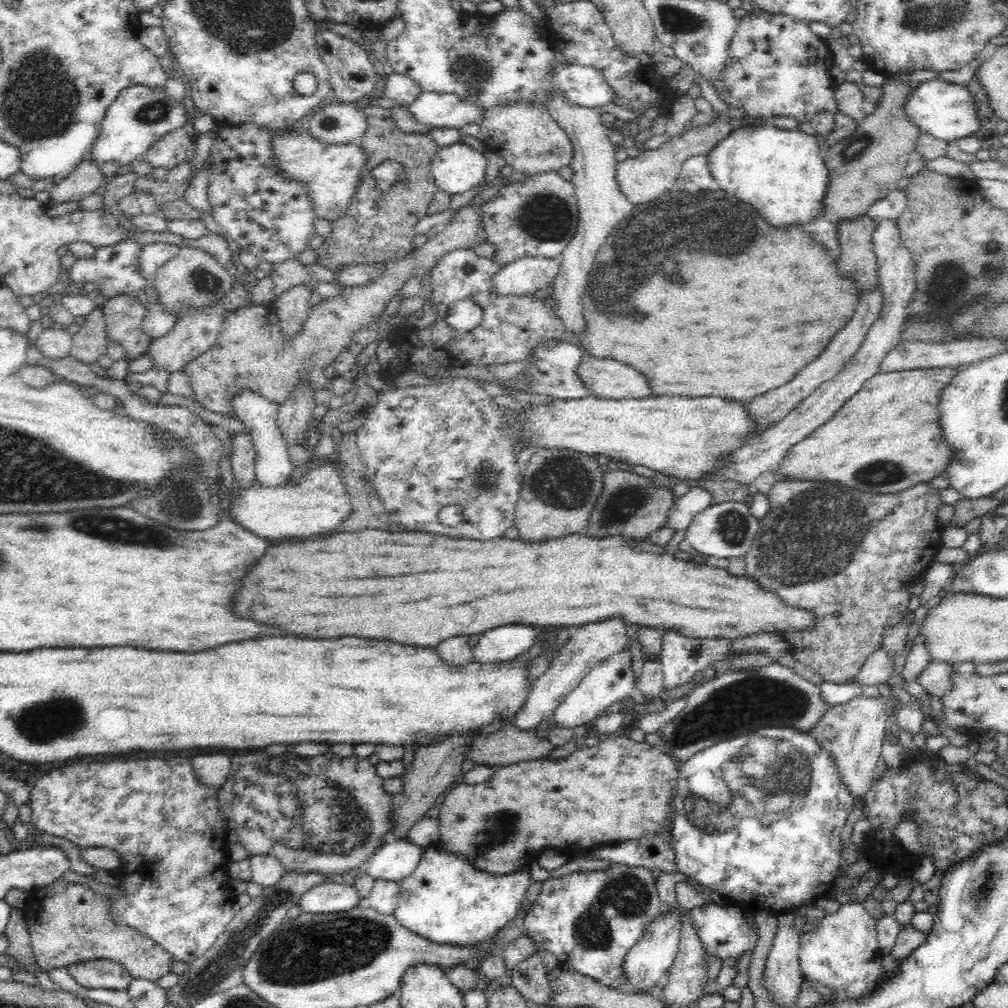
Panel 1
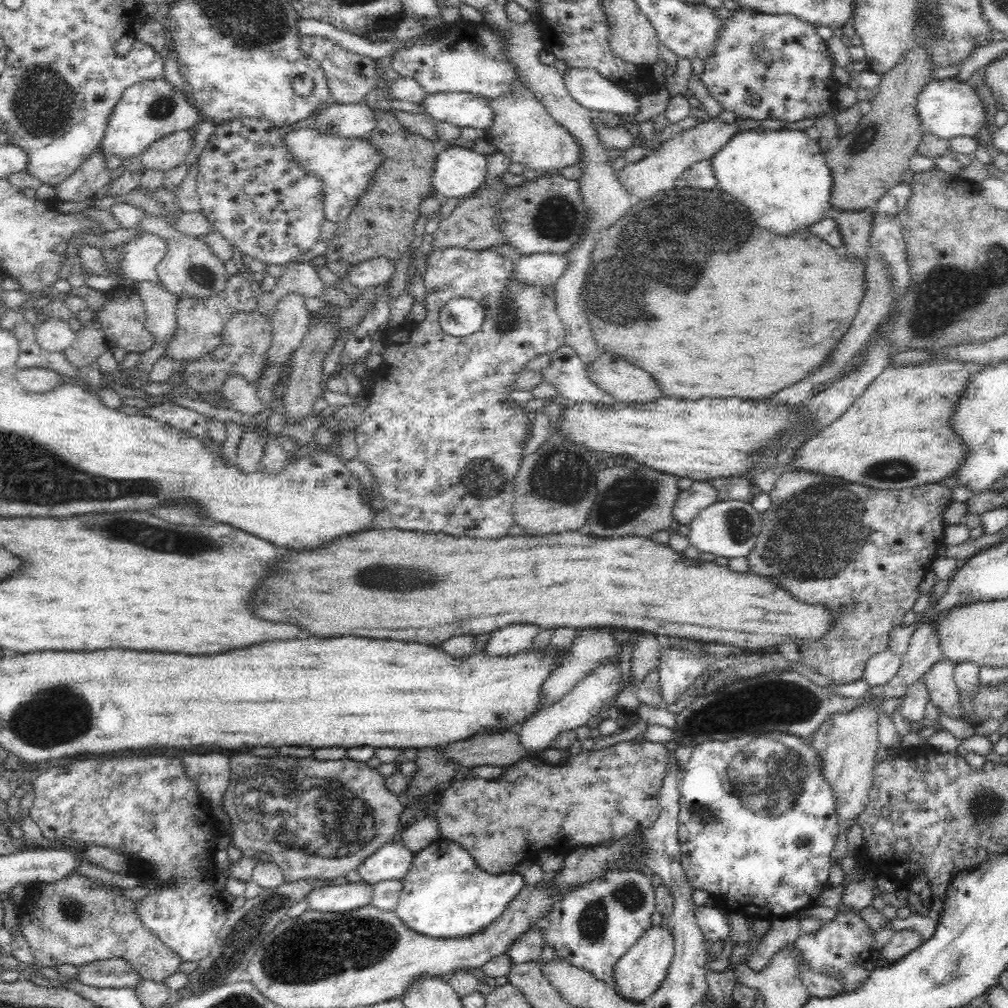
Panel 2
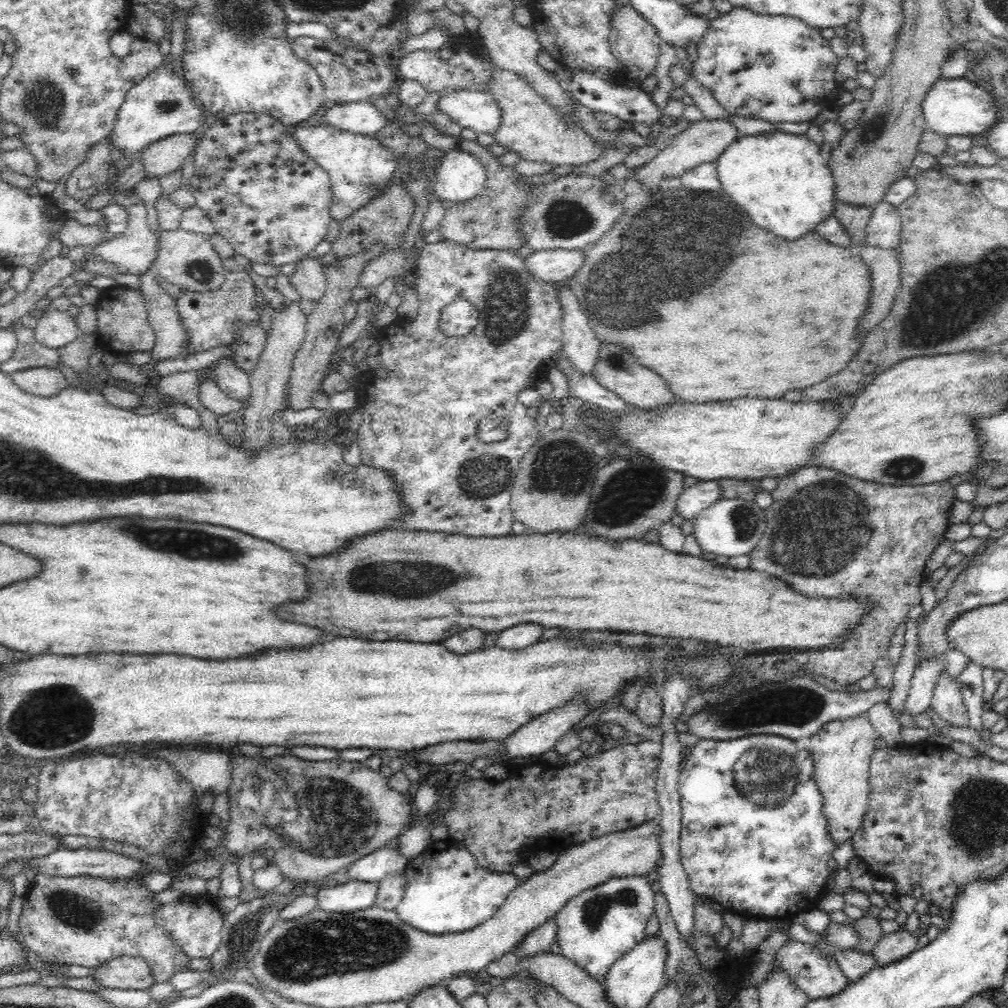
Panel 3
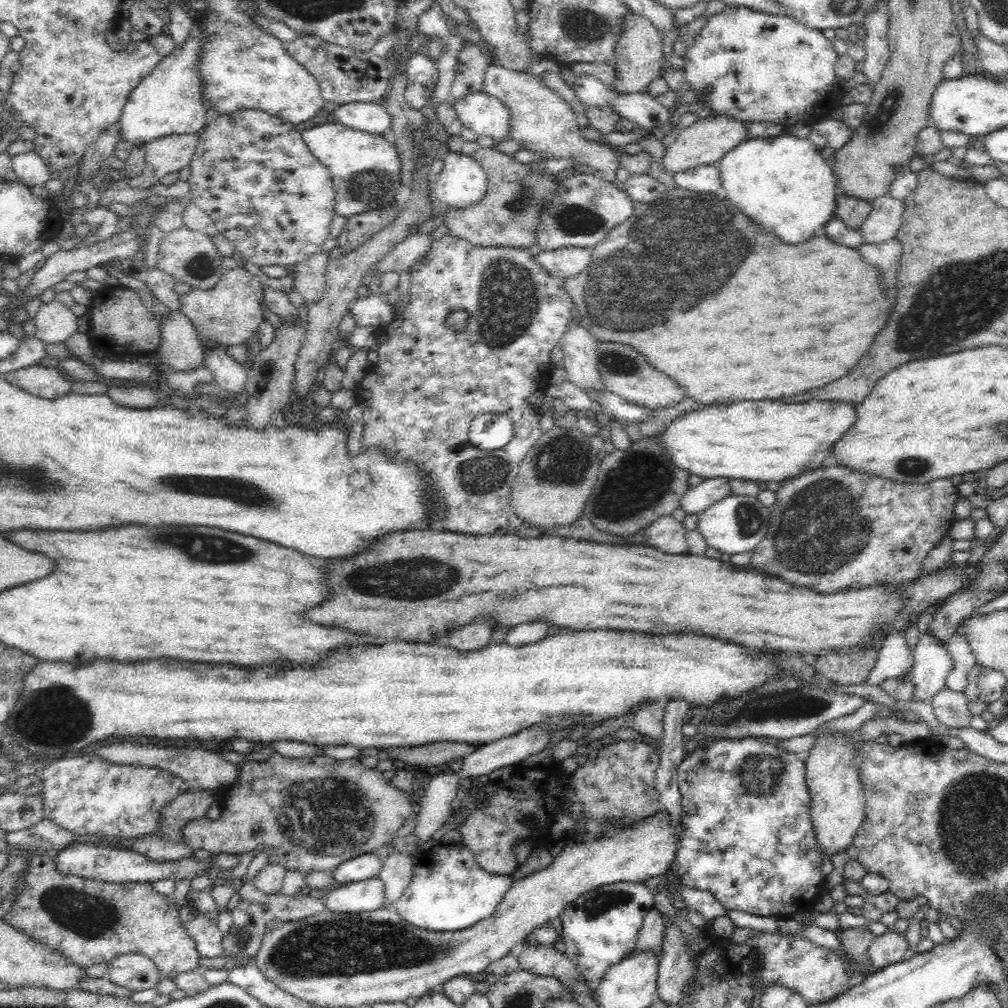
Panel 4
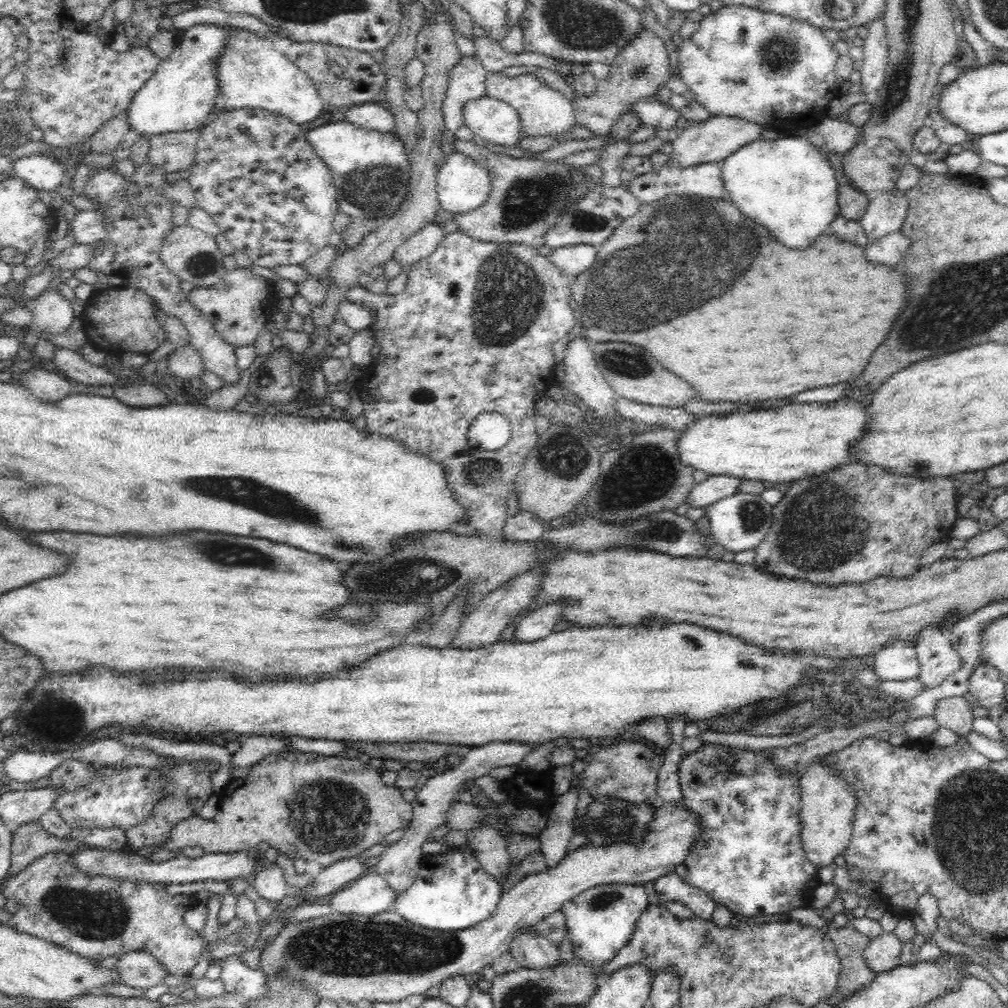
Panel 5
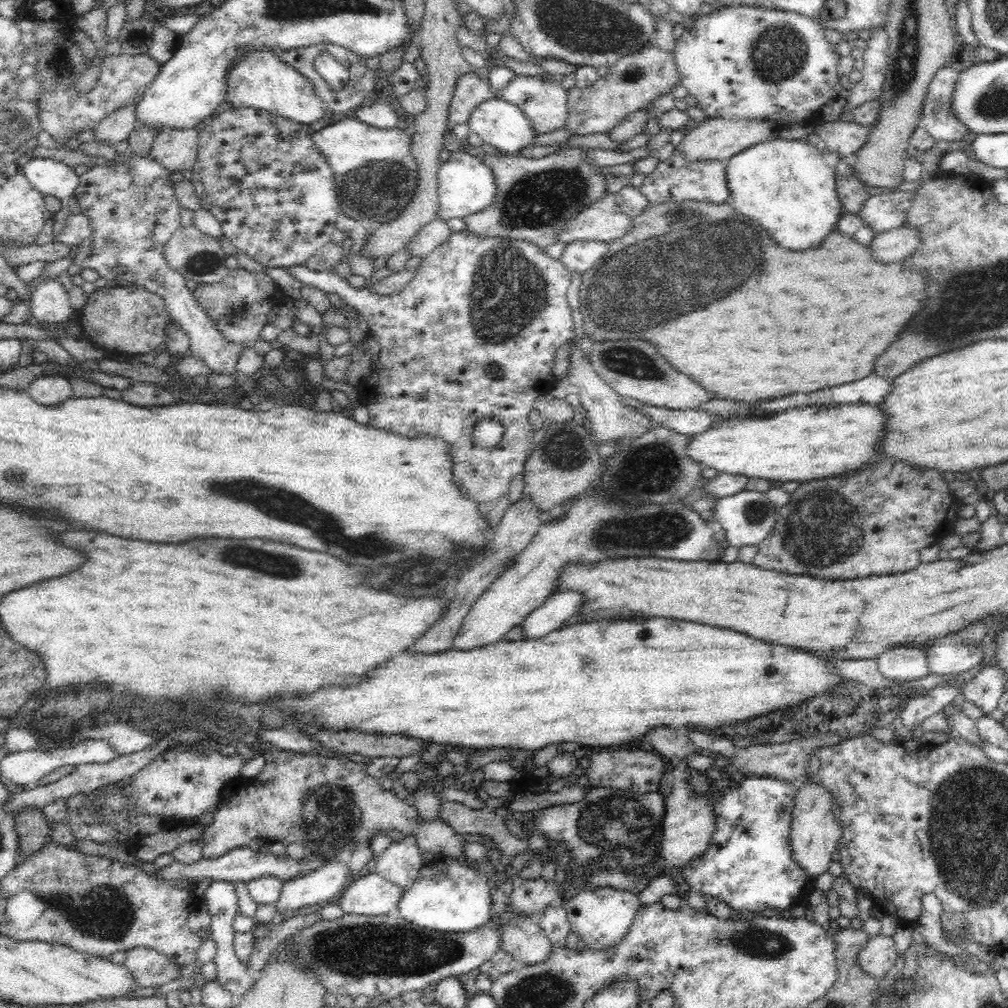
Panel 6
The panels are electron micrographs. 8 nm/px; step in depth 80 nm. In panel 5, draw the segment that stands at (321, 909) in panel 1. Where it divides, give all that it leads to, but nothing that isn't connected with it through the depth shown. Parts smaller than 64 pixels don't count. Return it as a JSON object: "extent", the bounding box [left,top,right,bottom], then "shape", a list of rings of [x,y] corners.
{"extent":[329,872,396,916],"shape":[[[373,872],[336,891],[329,906],[340,914],[373,916],[391,908],[396,897],[385,880]]]}

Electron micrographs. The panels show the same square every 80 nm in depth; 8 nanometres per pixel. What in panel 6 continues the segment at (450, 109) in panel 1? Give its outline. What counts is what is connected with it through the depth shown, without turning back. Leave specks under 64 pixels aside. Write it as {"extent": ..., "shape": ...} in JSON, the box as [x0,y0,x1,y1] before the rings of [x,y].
{"extent":[467,96,536,155],"shape":[[[494,96],[472,106],[467,122],[470,132],[476,132],[483,144],[498,148],[502,155],[516,155],[536,138],[522,110]]]}

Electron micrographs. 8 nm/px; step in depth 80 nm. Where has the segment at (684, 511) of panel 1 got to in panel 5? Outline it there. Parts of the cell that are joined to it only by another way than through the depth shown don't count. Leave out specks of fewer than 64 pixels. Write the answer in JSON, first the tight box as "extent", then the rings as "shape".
{"extent":[686,475,741,508],"shape":[[[730,475],[709,476],[701,483],[695,484],[686,496],[689,507],[708,508],[721,498],[728,498],[736,493],[741,478]]]}

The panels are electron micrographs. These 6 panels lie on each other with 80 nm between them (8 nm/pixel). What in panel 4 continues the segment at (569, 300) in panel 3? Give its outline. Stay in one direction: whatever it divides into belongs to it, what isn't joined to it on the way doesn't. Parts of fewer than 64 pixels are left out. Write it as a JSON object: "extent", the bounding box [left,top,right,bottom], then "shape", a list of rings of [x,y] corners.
{"extent":[560,316,605,390],"shape":[[[571,316],[560,339],[568,380],[581,390],[605,390],[598,373],[599,341],[583,325],[580,316]]]}

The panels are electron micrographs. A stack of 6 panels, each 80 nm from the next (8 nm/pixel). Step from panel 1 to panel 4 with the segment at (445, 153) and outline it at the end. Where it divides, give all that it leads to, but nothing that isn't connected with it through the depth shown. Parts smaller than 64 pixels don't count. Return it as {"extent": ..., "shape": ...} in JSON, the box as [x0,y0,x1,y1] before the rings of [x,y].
{"extent":[432,152,487,208],"shape":[[[448,152],[432,189],[444,208],[467,208],[483,198],[487,182],[486,171],[475,158]]]}

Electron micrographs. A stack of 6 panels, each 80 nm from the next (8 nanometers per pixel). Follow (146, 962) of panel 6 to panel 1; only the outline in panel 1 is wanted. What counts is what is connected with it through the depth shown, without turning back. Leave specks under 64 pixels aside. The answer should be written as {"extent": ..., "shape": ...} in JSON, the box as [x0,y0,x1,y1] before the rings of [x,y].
{"extent":[66,959,132,990],"shape":[[[97,959],[83,961],[66,967],[70,977],[82,988],[106,990],[125,990],[132,982],[130,973],[116,962]]]}

